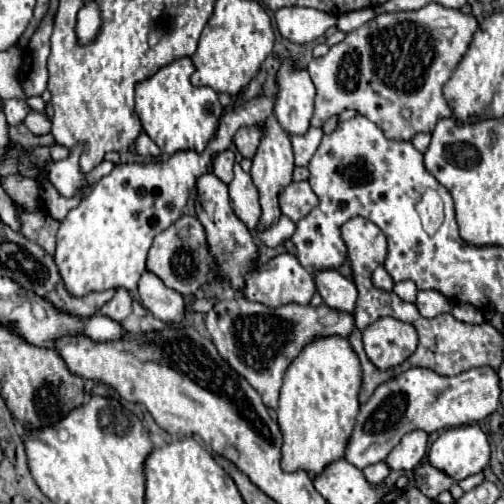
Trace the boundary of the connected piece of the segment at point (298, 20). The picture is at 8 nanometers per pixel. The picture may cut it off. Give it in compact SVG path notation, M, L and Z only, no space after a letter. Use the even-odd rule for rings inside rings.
M281 8L275 12L277 28L283 38L293 44L309 44L335 26L335 16L319 12L315 8Z

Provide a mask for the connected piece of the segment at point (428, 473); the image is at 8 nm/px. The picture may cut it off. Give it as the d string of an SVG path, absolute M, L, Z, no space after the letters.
M421 464L415 468L415 484L427 498L437 498L443 490L449 490L453 480L431 464Z

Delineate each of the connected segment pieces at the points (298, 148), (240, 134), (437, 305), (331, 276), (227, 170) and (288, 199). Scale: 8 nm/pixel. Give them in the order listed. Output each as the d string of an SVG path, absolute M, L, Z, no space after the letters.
M311 128L307 134L303 136L291 136L291 144L293 144L293 152L295 152L295 164L297 166L307 166L311 156L315 154L319 142L321 142L323 130L321 128Z
M251 126L251 128L237 130L237 134L233 138L233 144L243 158L253 158L255 150L259 146L259 140L261 140L261 130L257 126Z
M423 290L417 294L417 308L423 318L435 318L437 314L445 314L453 310L453 302L445 298L441 292Z
M321 270L313 272L315 284L319 294L323 296L325 304L343 310L343 312L353 312L357 306L357 288L351 280L341 276L337 270Z
M225 150L213 160L213 174L221 182L229 184L233 180L233 164L235 164L235 154L231 150Z
M291 182L279 194L281 212L289 216L293 222L299 222L301 218L305 218L315 204L317 204L317 196L311 190L309 182Z

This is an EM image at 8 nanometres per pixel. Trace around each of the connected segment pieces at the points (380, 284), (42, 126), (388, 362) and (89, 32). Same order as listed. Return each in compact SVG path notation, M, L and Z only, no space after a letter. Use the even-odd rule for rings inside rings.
M379 266L379 268L373 272L371 280L373 280L373 286L379 288L379 290L391 290L391 288L393 288L393 280L389 278L389 274L385 272L383 266Z
M33 108L29 110L23 124L35 134L49 134L49 130L51 130L51 120L45 114L37 114L37 110L33 110Z
M379 318L363 330L363 346L379 370L401 366L417 348L417 332L395 318Z
M87 2L77 16L77 38L81 44L91 42L101 28L101 18L99 18L99 8L95 2Z

